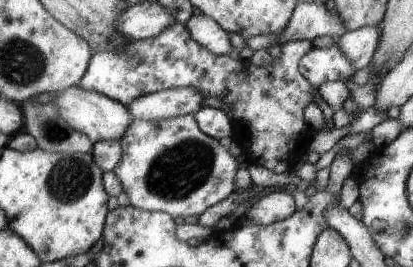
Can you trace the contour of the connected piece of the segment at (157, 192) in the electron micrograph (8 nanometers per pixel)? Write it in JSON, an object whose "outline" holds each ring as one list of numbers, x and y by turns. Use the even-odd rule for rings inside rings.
{"outline":[[192,114,163,118,163,120,133,119,128,131,121,136,122,155,112,170,122,184,122,191,129,195,131,205,145,211,167,212,177,218,200,216,213,204,225,200,235,188,239,162,220,144,217,138,205,133]]}

